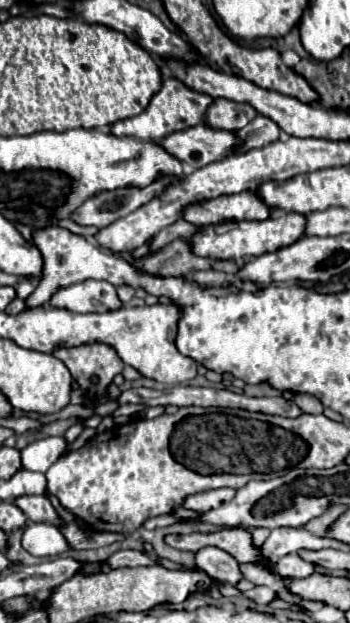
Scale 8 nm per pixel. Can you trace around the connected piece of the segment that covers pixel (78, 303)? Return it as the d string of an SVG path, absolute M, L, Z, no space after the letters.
M85 280L81 284L71 284L69 288L61 288L61 292L55 292L51 296L51 306L53 308L65 308L69 312L109 312L109 310L117 310L123 306L123 302L119 300L115 286L109 282L101 282L101 280Z

